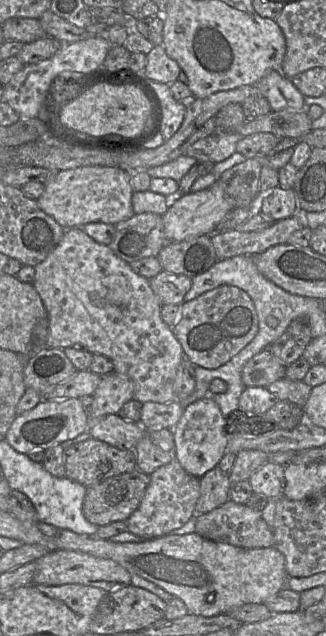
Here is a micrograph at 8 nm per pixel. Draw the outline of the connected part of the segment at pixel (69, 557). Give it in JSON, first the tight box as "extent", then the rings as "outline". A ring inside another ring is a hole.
{"extent":[33,550,131,592],"outline":[[[73,550],[50,551],[36,561],[33,584],[59,586],[63,584],[80,584],[97,587],[106,592],[131,585],[131,574],[119,563],[106,558]]]}

